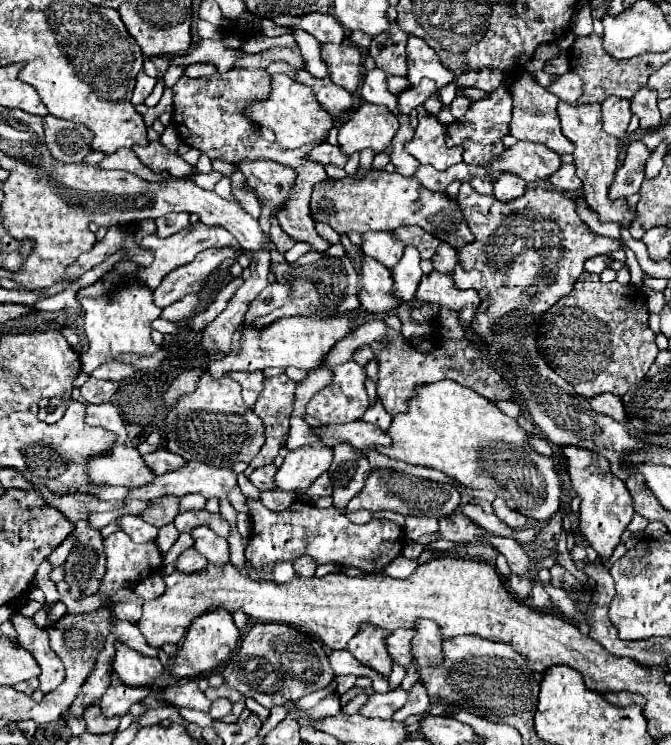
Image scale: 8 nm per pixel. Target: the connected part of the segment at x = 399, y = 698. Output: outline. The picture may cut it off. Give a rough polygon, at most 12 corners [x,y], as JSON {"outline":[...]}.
{"outline":[[395,688],[369,696],[361,714],[391,720],[407,702],[407,692]]}

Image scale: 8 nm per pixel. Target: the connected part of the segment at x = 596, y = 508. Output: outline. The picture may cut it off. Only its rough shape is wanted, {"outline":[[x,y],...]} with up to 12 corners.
{"outline":[[561,446],[579,530],[603,562],[635,510],[609,460]]}

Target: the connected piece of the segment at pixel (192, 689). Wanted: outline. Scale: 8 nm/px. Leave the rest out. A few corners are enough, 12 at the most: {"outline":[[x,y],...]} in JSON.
{"outline":[[191,680],[167,686],[165,700],[209,712],[211,702]]}

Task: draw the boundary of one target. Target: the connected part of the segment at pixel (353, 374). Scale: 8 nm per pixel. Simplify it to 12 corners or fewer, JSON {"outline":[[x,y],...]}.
{"outline":[[349,360],[309,400],[323,424],[359,420],[369,406],[363,366]]}

